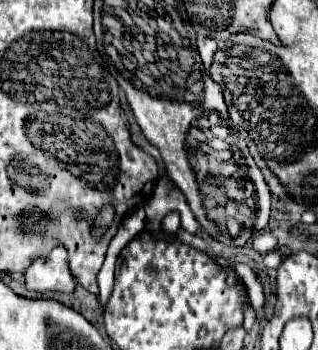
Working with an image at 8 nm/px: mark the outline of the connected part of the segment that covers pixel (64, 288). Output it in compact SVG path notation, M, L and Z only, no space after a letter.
M56 246L48 256L36 258L26 274L24 282L28 290L34 292L46 292L46 290L58 290L58 292L74 292L76 278L72 276L68 268L68 254L64 246Z

